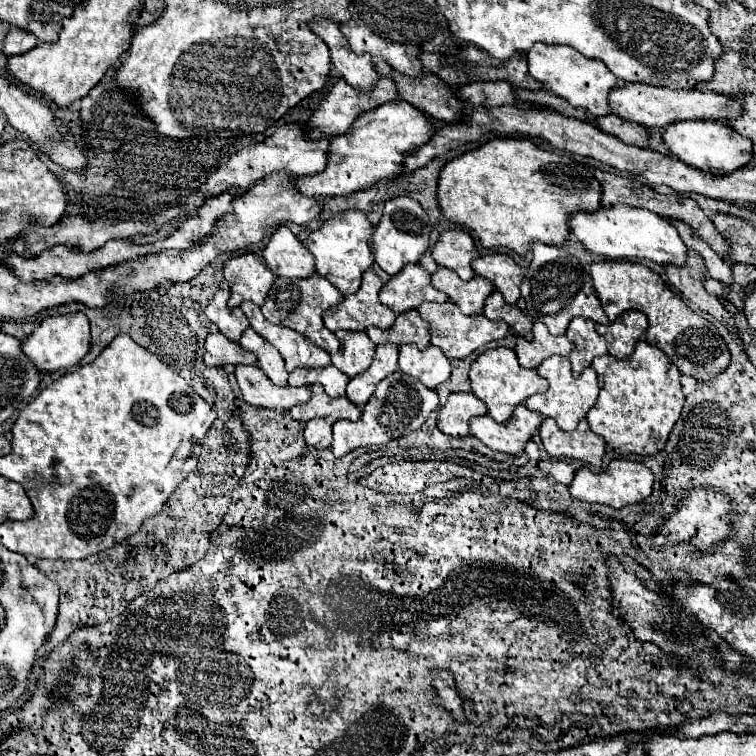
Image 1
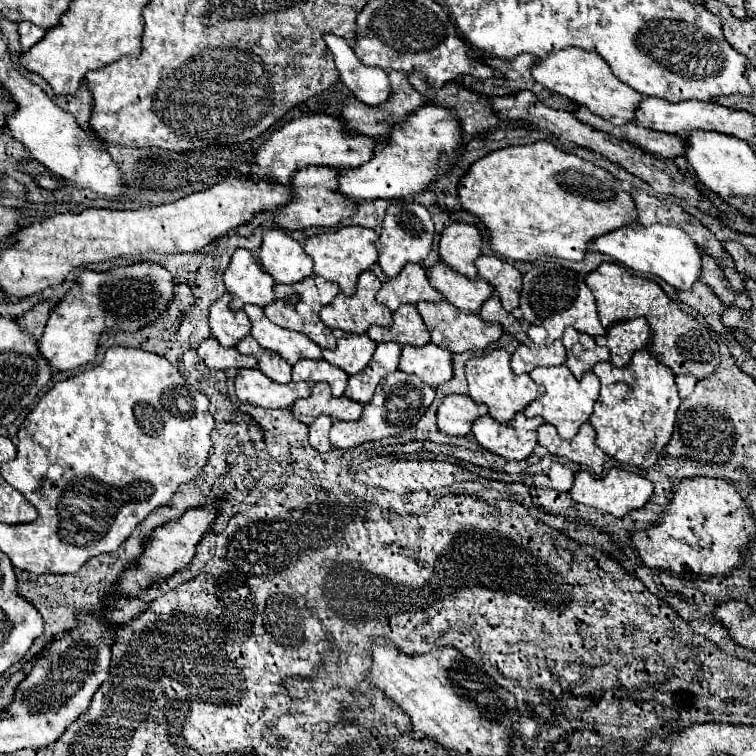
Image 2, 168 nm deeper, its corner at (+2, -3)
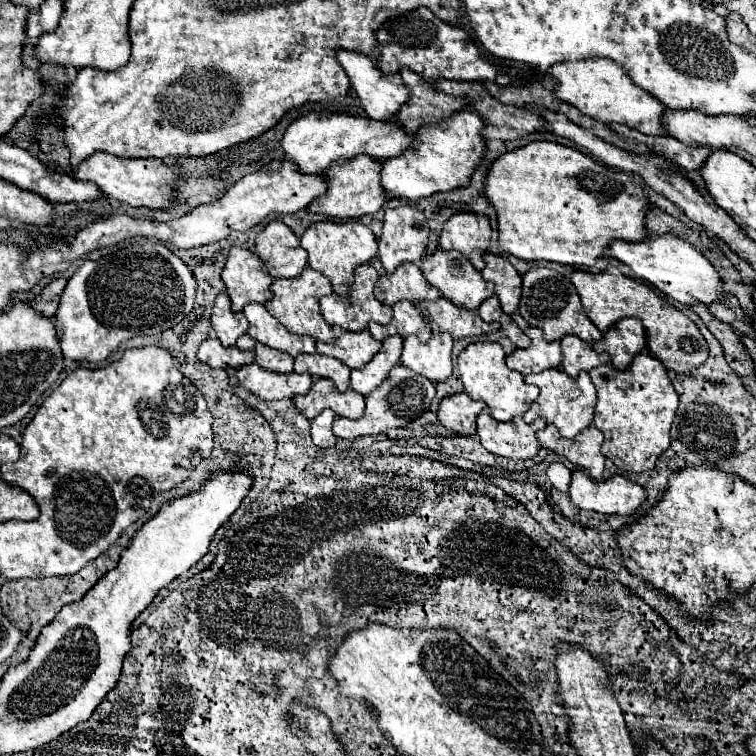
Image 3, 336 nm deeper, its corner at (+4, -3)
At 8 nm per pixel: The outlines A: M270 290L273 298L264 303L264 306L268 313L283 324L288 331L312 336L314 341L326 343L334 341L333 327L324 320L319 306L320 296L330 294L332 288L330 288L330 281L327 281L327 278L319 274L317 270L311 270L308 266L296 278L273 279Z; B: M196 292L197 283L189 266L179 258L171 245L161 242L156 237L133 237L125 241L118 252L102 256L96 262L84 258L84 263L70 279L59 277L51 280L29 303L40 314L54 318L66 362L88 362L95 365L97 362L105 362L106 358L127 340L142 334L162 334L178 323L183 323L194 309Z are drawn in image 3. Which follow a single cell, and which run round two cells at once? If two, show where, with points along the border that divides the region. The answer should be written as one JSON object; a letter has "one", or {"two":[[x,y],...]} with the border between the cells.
{"A":"one","B":{"two":[[68,279],[63,287],[53,316]]}}

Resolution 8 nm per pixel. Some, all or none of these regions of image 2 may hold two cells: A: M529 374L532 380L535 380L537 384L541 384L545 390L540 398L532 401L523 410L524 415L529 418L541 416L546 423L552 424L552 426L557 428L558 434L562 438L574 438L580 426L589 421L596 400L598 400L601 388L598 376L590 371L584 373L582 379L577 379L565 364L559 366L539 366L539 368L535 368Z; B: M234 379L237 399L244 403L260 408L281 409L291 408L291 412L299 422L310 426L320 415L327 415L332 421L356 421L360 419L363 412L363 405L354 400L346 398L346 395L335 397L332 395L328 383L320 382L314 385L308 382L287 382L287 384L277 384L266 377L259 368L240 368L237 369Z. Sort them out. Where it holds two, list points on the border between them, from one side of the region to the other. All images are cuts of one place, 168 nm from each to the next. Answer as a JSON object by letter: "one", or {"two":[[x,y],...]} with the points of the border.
{"A":"one","B":{"two":[[311,385],[309,394],[298,399],[291,407]]}}

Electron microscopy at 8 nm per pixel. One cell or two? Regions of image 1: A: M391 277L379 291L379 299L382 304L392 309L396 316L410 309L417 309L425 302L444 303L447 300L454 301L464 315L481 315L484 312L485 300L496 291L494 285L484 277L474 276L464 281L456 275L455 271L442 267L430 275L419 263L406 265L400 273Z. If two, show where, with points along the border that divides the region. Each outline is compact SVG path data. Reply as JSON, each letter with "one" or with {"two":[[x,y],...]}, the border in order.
{"A":{"two":[[431,275],[431,283],[449,299]]}}

